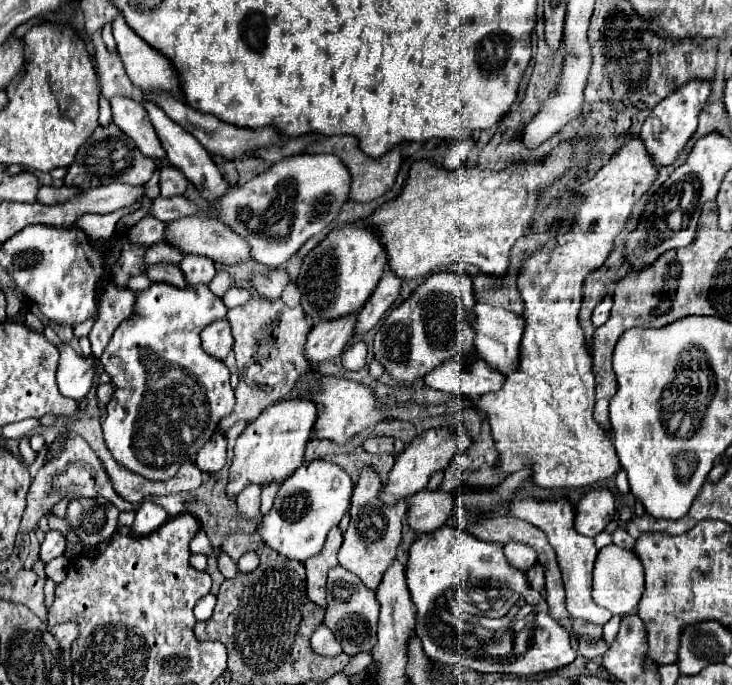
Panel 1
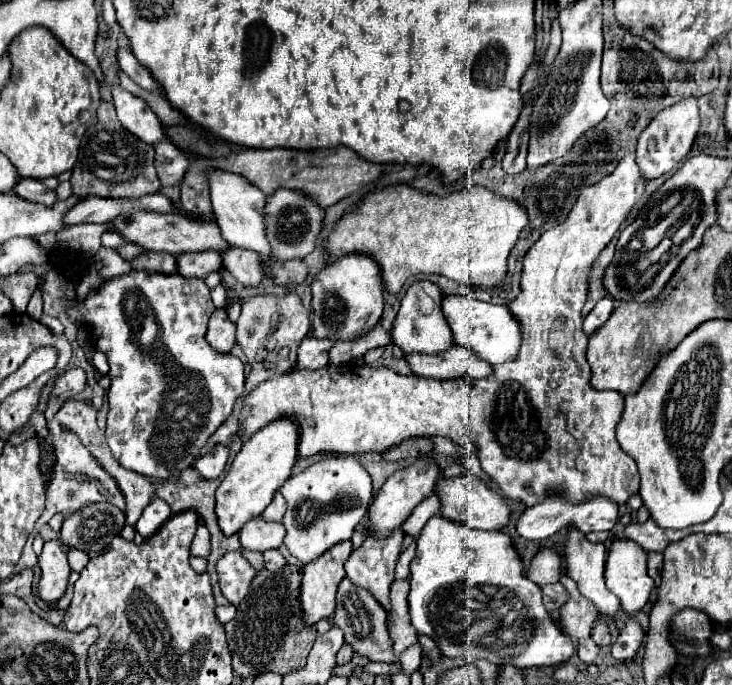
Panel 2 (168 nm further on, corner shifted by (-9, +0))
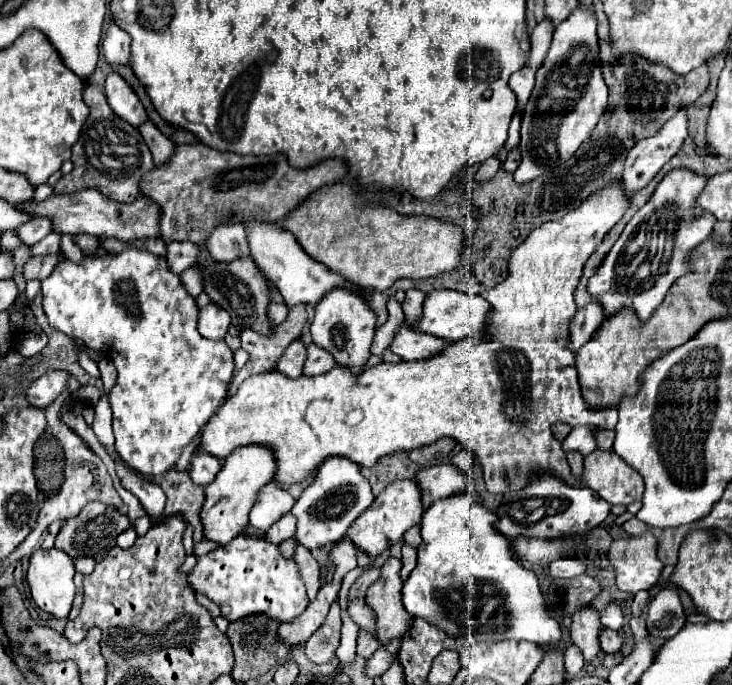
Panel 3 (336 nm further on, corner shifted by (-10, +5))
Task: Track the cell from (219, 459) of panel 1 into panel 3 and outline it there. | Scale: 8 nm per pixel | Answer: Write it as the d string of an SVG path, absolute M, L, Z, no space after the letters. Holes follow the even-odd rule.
M196 453L190 465L190 477L198 485L208 485L220 471L222 461L210 453Z

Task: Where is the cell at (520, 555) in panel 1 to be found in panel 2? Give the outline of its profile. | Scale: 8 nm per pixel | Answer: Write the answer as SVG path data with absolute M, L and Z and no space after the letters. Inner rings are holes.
M543 548L531 562L527 570L527 578L539 586L559 582L561 576L561 558L551 548Z

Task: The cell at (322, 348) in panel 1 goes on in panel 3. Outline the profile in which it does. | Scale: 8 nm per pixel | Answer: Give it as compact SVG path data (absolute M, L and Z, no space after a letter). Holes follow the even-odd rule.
M296 339L296 341L290 343L288 349L284 351L284 355L282 355L276 371L284 373L284 375L288 375L288 377L292 377L292 379L296 379L296 377L302 375L304 363L306 363L306 345L304 345L300 339Z

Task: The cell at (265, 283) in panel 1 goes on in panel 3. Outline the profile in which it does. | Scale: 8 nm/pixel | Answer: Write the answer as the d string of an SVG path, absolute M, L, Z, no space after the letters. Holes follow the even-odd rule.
M240 223L218 225L210 235L206 247L210 255L222 263L232 263L236 259L246 259L250 255L244 227Z

